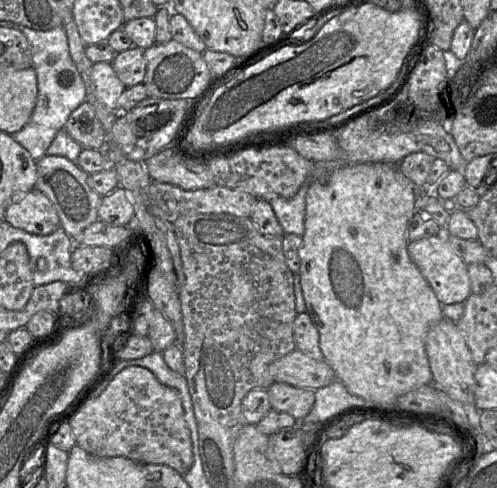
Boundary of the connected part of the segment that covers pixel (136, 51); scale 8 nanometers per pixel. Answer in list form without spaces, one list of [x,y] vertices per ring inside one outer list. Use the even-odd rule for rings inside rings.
[[[132,46],[125,51],[116,53],[112,66],[117,77],[126,88],[144,82],[146,74],[144,50]]]

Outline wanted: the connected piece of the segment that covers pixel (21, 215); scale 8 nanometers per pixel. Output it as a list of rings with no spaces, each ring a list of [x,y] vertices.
[[[37,188],[17,197],[5,211],[5,221],[36,235],[49,235],[60,227],[57,211]]]

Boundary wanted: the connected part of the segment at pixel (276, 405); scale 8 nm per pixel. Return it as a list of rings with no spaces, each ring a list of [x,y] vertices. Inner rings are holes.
[[[274,382],[267,391],[271,409],[285,412],[296,420],[302,420],[315,403],[315,390],[312,389]]]

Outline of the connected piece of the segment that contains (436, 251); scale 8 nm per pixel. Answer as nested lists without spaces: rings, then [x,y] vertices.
[[[444,233],[409,241],[407,251],[442,305],[464,303],[472,293],[467,264],[453,250]]]

